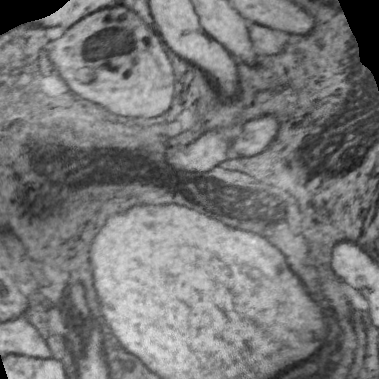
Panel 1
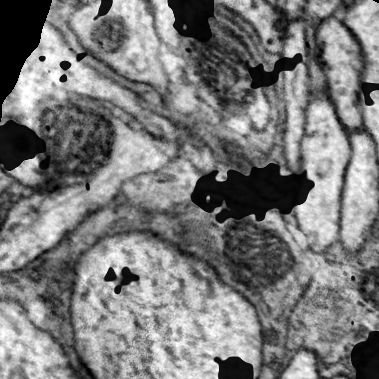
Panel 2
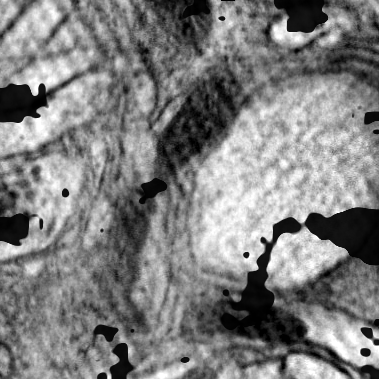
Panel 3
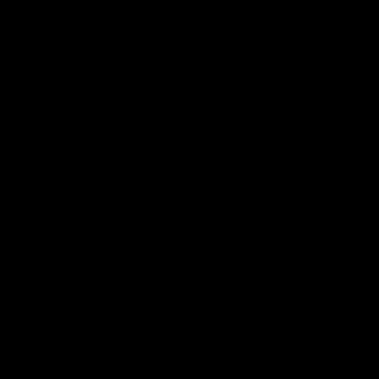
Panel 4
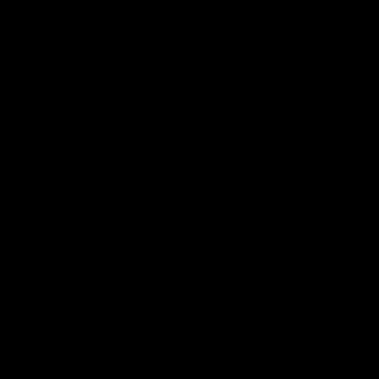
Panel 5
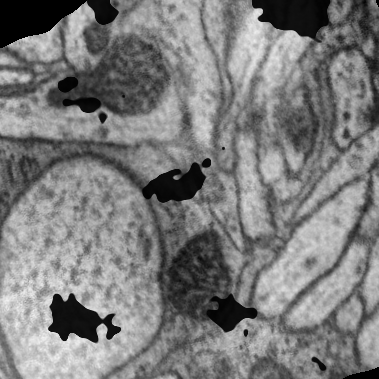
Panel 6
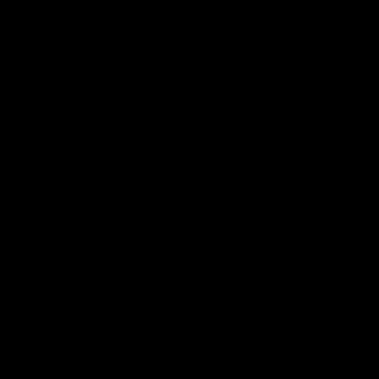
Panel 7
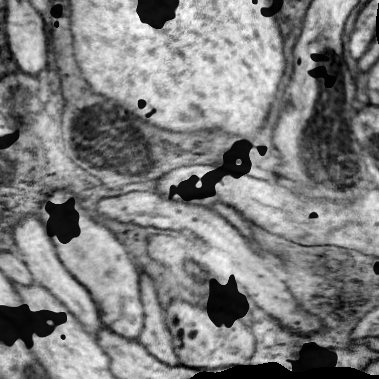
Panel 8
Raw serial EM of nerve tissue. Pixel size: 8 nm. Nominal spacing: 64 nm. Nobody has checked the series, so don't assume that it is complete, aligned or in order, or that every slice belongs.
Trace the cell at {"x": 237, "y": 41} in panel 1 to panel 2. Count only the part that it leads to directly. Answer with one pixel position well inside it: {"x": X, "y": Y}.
{"x": 359, "y": 204}

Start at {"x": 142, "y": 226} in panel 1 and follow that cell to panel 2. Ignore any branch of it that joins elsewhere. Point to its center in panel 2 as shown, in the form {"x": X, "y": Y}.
{"x": 176, "y": 349}

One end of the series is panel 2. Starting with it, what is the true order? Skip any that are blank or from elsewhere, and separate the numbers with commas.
2, 6, 8, 3, 1

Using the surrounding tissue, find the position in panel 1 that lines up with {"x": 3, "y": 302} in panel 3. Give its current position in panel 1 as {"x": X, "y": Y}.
{"x": 9, "y": 71}

